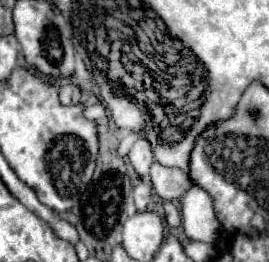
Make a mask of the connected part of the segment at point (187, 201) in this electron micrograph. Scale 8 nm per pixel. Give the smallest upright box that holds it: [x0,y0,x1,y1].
[180,186,222,244]

